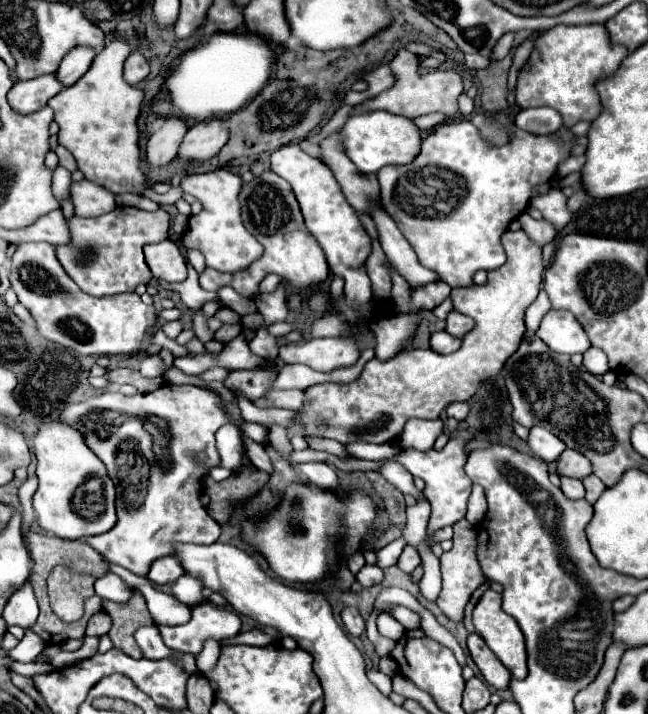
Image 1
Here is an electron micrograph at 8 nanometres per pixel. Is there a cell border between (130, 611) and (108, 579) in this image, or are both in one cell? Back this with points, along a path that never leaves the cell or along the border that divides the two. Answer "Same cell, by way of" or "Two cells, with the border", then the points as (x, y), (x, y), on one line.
Two cells, with the border (102, 599), (110, 600), (111, 602), (125, 603), (129, 601), (129, 598), (131, 598), (132, 589)

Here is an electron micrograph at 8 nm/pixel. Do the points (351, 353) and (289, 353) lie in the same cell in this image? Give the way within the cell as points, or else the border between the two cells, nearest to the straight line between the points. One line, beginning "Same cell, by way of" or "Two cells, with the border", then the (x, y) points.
Same cell, by way of (347, 349)

